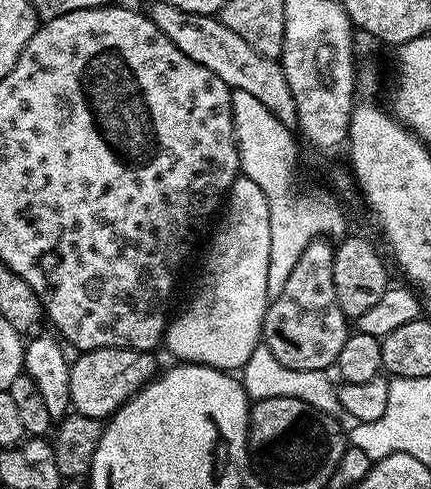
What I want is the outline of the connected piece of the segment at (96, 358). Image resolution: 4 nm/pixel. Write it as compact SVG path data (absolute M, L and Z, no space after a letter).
M112 346L95 348L76 355L72 359L71 372L71 407L76 413L92 418L108 420L113 413L140 390L152 382L158 373L159 365L154 355L147 350L128 350Z

